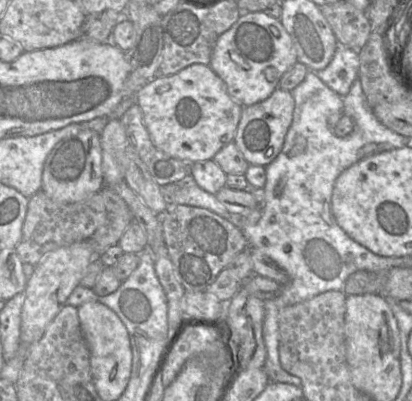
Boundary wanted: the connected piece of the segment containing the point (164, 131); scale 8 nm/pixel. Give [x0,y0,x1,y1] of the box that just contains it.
[136,64,242,162]

